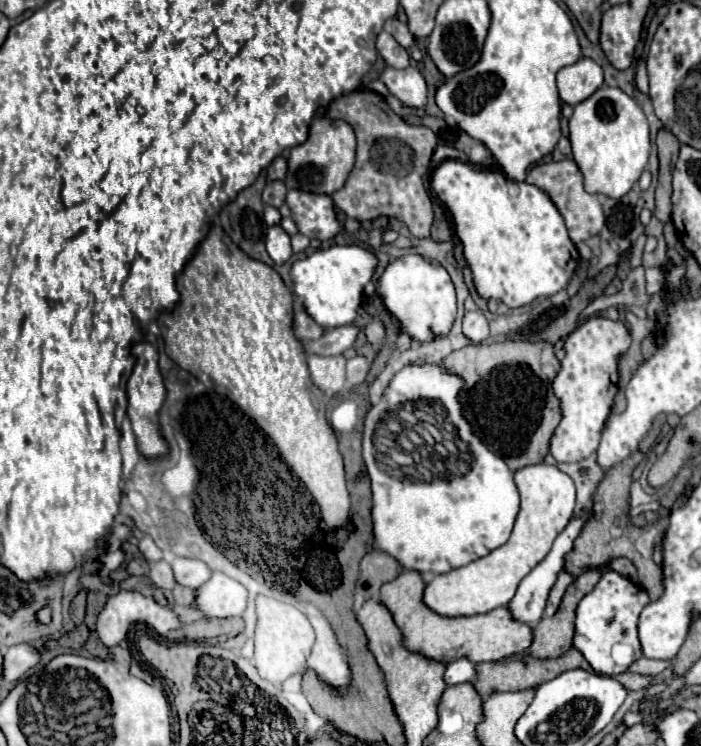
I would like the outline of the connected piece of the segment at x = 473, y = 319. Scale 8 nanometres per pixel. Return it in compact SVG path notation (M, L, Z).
M468 311L464 315L462 323L462 333L472 341L472 343L482 343L488 339L488 321L482 311Z

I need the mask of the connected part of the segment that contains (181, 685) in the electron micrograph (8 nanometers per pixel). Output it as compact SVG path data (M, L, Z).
M142 637L140 639L140 653L144 655L144 661L148 665L152 665L156 671L162 673L162 677L170 679L174 683L174 687L178 689L178 695L174 697L174 707L176 707L176 713L182 721L186 721L188 713L190 713L190 707L194 701L198 701L200 697L204 699L212 699L208 693L200 693L196 691L192 685L194 685L194 679L196 679L196 669L198 669L198 661L202 655L208 655L212 649L210 647L202 647L202 645L196 645L196 643L178 643L178 645L162 645L158 641L154 641L152 637Z

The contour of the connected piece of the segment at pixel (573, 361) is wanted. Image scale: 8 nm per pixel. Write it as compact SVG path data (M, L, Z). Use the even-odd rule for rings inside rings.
M590 317L565 340L564 359L552 381L552 391L560 401L562 421L550 437L550 455L558 461L582 461L590 457L600 443L602 427L610 415L618 387L618 359L630 347L630 331L622 321Z

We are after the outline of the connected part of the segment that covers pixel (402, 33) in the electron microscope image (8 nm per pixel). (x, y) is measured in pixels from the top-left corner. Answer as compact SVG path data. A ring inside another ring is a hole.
M390 19L386 21L386 27L384 27L388 33L392 33L392 37L404 47L404 49L410 49L414 45L414 35L410 33L408 25L406 23L400 23L398 19Z

